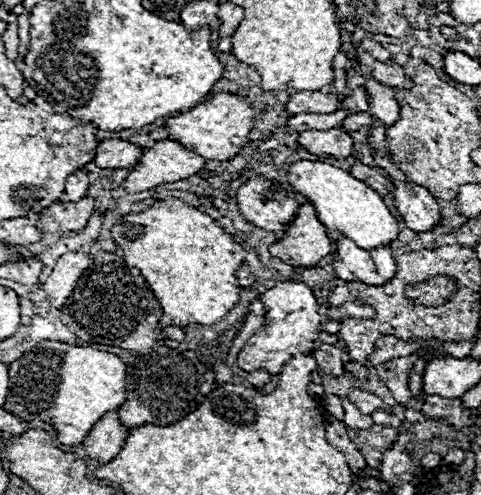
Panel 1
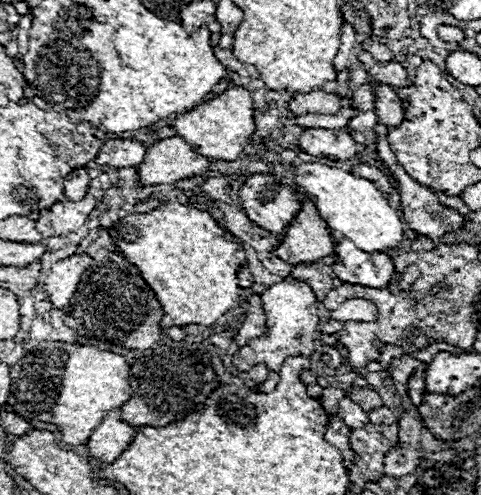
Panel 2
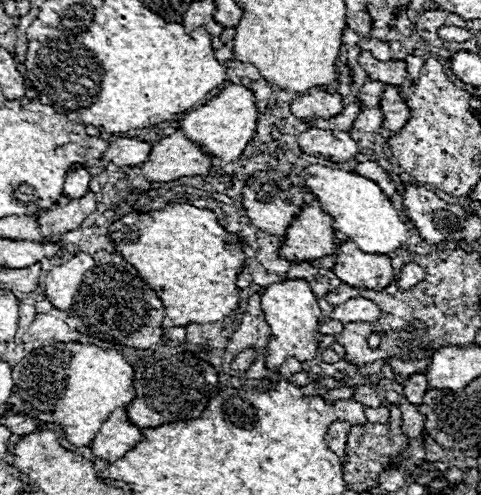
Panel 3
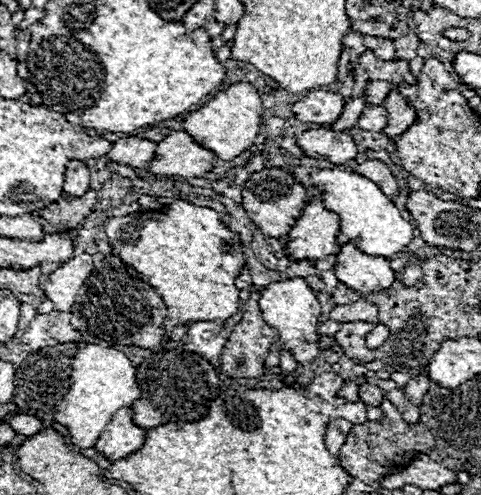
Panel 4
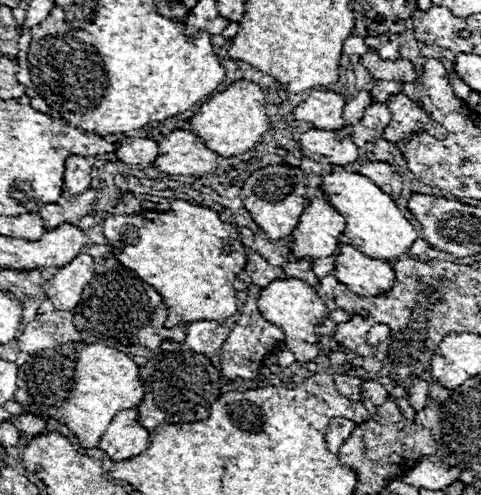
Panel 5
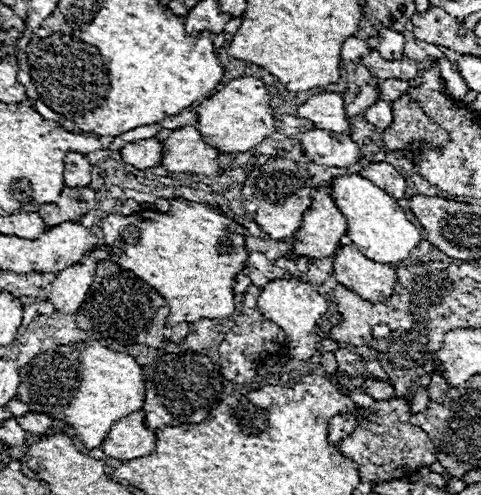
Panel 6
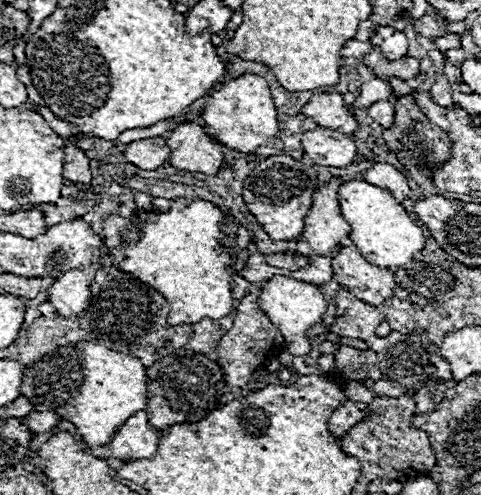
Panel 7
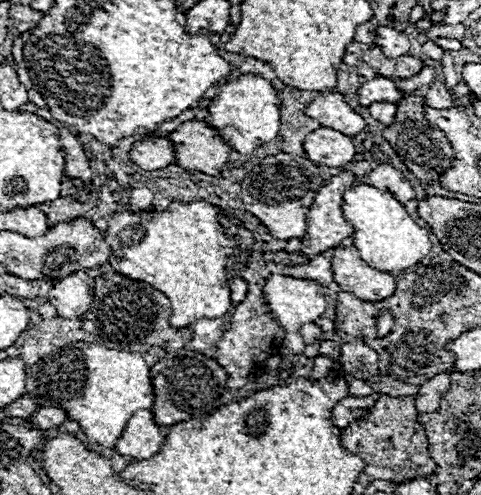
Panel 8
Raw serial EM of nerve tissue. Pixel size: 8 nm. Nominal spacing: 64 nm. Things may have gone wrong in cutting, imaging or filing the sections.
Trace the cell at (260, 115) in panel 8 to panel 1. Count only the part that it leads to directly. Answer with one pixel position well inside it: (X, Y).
(219, 130)

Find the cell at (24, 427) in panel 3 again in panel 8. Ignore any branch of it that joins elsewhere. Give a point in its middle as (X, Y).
(46, 419)

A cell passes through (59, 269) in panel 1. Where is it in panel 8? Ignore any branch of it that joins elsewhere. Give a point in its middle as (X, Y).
(72, 296)

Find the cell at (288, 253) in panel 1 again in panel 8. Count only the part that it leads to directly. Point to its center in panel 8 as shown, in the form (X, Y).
(326, 228)

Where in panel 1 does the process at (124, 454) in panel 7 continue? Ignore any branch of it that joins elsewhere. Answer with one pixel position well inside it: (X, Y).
(103, 443)

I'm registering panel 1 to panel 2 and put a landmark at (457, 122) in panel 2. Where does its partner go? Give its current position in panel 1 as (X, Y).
(457, 122)

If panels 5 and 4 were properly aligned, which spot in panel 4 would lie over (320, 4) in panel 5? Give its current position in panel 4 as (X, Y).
(320, 4)

